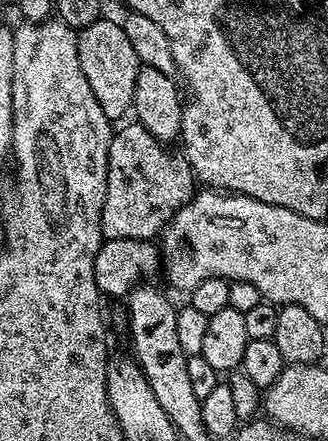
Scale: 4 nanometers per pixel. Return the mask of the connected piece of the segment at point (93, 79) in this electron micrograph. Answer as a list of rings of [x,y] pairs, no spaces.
[[[107,21],[94,22],[78,31],[81,72],[85,72],[85,80],[89,80],[89,88],[93,88],[97,104],[101,104],[101,112],[112,120],[126,119],[133,110],[133,88],[137,88],[137,72],[141,63],[122,25],[118,21]]]

